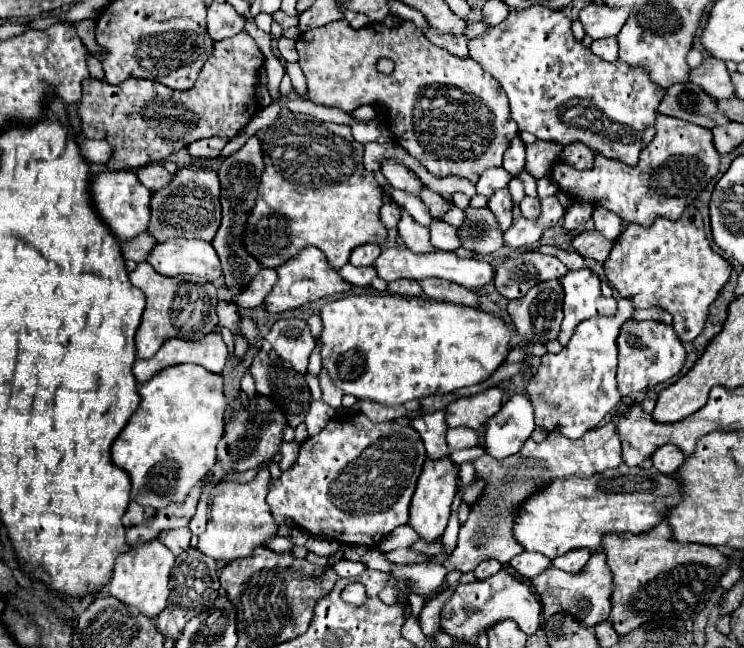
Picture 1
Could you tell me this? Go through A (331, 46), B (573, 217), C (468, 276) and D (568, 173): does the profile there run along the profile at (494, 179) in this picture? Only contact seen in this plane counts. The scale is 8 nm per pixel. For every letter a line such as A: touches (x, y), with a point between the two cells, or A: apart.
A: touches (485, 170)
B: apart
C: apart
D: apart

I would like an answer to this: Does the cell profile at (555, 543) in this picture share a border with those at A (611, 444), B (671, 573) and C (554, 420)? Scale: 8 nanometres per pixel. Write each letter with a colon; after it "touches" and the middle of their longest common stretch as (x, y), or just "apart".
A: touches (543, 487)
B: touches (628, 532)
C: apart

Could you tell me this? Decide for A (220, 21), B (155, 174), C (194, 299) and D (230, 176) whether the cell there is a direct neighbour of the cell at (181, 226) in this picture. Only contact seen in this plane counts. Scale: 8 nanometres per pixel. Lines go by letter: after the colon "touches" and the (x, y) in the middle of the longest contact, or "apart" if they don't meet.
A: apart
B: touches (165, 186)
C: apart
D: touches (220, 203)

